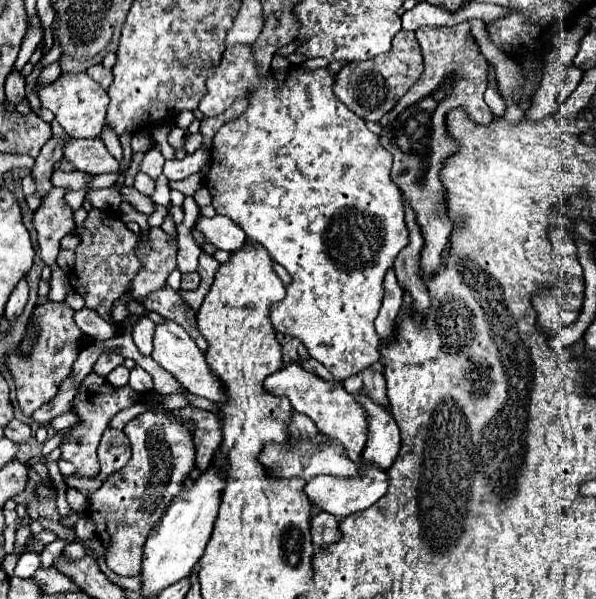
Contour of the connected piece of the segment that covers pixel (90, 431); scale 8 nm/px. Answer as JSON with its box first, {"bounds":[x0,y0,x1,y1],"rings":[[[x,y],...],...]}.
{"bounds":[62,374,140,476],"rings":[[[88,374],[86,380],[80,384],[78,388],[78,394],[74,398],[74,410],[76,414],[80,416],[80,422],[70,430],[70,434],[64,438],[62,442],[62,458],[64,460],[70,460],[76,468],[78,468],[78,474],[82,476],[96,476],[98,474],[98,458],[96,458],[96,448],[98,448],[98,442],[106,428],[109,427],[109,423],[114,415],[116,415],[121,410],[127,409],[130,406],[134,405],[134,396],[140,396],[136,394],[132,388],[124,386],[124,388],[114,388],[112,384],[106,382],[106,378],[100,378],[98,374]]]}

